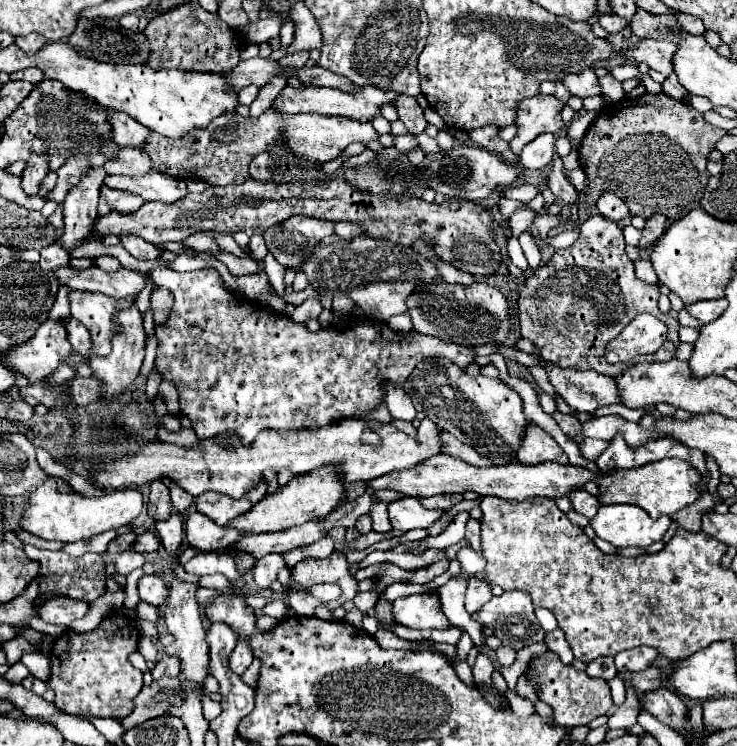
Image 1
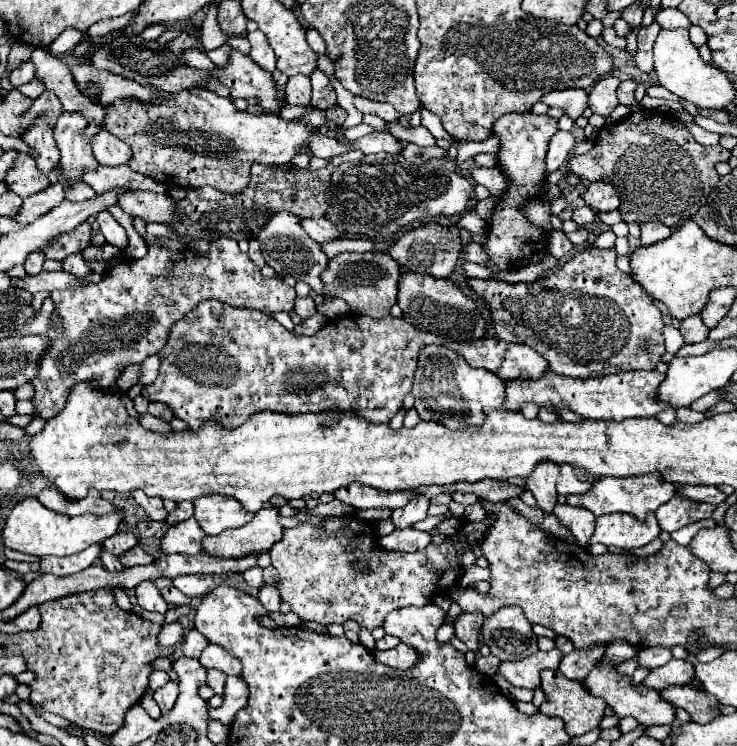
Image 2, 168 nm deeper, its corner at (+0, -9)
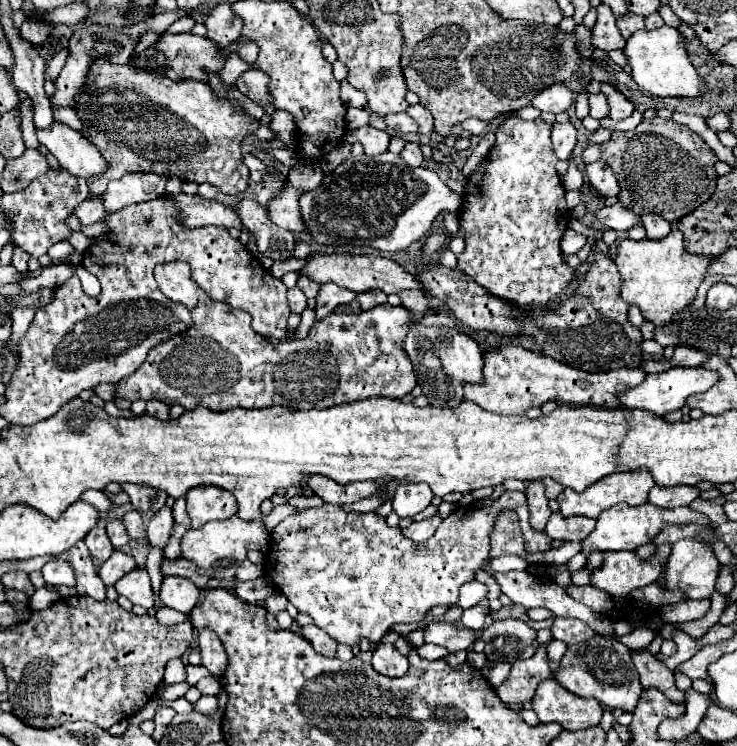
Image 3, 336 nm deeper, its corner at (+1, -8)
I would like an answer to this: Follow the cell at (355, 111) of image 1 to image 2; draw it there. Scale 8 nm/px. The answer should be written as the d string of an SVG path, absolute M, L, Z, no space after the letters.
M231 51L231 61L223 69L211 71L215 79L205 83L205 89L215 91L217 95L235 99L255 99L265 113L281 113L287 105L287 99L277 99L277 85L273 75L259 67L251 57Z

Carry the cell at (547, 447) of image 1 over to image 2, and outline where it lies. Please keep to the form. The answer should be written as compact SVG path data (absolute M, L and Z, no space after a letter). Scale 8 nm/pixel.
M537 463L537 467L533 469L533 475L529 475L529 479L525 481L525 489L529 489L539 507L545 513L553 513L553 507L557 503L557 477L559 477L561 465L559 463Z

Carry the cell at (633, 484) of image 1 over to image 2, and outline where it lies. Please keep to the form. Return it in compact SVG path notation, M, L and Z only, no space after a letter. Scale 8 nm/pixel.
M635 475L629 479L599 479L589 493L583 495L567 495L567 503L575 507L585 507L593 515L607 515L607 513L629 513L637 519L647 519L649 513L655 513L659 505L667 503L675 495L675 485L665 483L661 475Z

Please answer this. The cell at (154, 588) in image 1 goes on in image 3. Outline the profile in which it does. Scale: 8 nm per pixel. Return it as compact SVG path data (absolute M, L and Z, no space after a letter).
M136 568L132 572L128 572L126 576L122 576L116 584L114 584L116 592L120 596L126 596L132 604L138 604L142 608L152 608L154 606L154 592L150 588L150 578L148 572L144 568Z

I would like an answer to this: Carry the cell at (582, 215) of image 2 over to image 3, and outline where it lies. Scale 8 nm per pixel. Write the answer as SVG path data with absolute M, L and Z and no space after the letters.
M618 200L616 204L612 204L612 206L602 208L602 210L596 214L596 218L598 218L606 228L612 228L612 230L616 230L616 232L626 232L630 230L632 226L640 224L640 216L634 214L634 212L632 212L628 206L624 206L620 200Z

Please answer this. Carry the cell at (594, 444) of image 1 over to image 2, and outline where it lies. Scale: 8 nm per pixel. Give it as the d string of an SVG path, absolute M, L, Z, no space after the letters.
M563 463L561 465L561 477L559 477L559 483L557 483L557 491L563 493L563 495L569 495L569 493L585 493L585 491L589 491L589 487L595 481L597 481L595 477L579 479L575 475L575 467L569 465L569 463Z

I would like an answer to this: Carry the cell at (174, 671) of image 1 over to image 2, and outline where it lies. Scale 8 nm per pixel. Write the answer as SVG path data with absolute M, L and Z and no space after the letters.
M169 681L169 683L165 683L163 687L159 687L159 689L153 693L153 699L155 699L157 705L161 707L161 711L167 713L167 711L173 707L177 695L179 695L177 683L175 683L175 681Z

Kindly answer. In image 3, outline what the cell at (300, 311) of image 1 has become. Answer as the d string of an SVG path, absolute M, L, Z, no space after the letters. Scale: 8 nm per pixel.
M300 288L288 290L286 296L288 296L288 304L290 304L290 310L292 310L292 312L300 314L300 312L306 308L306 296L304 296L304 292L302 292Z

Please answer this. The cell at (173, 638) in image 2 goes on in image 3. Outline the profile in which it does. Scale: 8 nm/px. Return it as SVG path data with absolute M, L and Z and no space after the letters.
M164 576L158 598L160 598L162 606L174 608L174 610L184 612L184 614L190 614L192 608L200 600L200 590L188 578Z

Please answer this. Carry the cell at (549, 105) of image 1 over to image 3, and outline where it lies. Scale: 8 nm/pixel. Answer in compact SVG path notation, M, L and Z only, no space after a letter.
M516 116L504 118L496 128L496 144L466 180L464 202L458 212L460 232L466 242L464 252L456 256L458 270L472 276L482 288L488 290L488 294L522 310L548 308L578 276L578 272L564 262L564 254L560 250L562 234L570 222L570 210L564 198L566 190L554 168L558 160L552 150L550 130L552 126L540 118L534 122L526 122Z

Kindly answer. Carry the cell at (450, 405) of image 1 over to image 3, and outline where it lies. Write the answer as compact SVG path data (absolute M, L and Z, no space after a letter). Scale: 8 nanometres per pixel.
M412 322L404 340L404 352L416 370L418 384L422 386L424 396L430 400L430 406L458 406L464 400L462 384L482 382L482 350L478 348L476 340L462 330Z

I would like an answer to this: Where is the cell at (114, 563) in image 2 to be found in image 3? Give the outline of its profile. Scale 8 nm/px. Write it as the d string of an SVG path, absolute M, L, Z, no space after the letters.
M100 518L100 522L96 522L96 526L90 530L88 538L84 538L84 542L86 542L86 546L88 546L88 550L96 562L106 562L110 558L110 554L114 552L112 544L106 536L104 526L106 526L106 520Z

